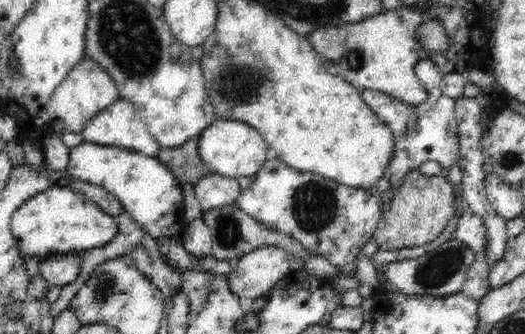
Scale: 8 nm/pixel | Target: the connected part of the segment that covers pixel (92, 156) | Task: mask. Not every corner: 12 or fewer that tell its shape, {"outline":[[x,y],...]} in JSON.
{"outline":[[85,141],[64,175],[103,187],[151,243],[181,240],[182,186],[157,157]]}

